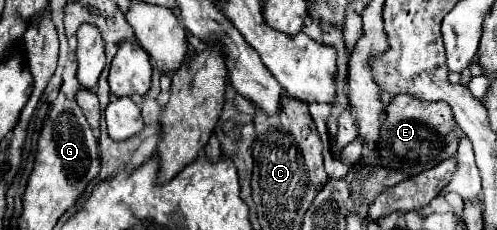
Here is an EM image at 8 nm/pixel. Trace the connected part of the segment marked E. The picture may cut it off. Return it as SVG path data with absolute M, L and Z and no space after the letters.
M395 95L391 103L385 109L387 119L381 123L381 135L377 141L377 153L379 153L379 163L387 169L401 171L407 177L413 177L443 159L453 157L457 151L457 133L461 129L455 127L453 113L449 105L443 101L417 101L415 97L405 97L405 95Z

